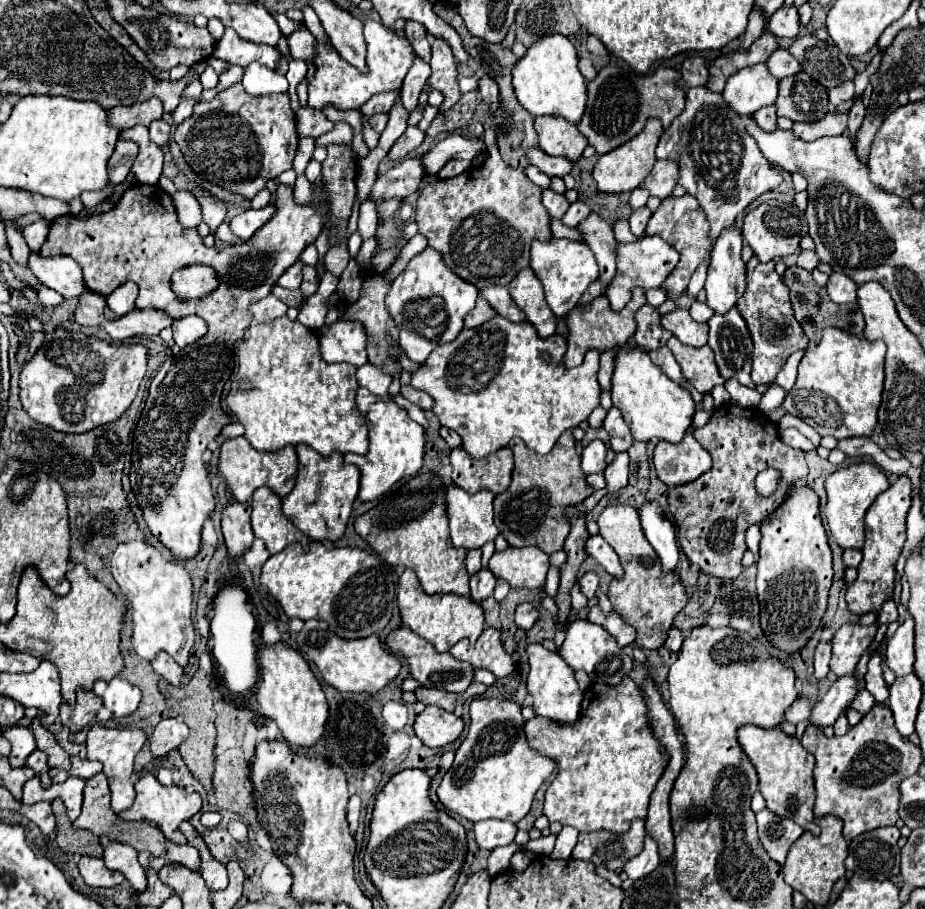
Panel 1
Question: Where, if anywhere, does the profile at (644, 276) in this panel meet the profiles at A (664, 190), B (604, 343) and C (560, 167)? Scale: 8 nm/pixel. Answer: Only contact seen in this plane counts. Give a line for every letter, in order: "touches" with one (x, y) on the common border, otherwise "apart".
A: apart
B: touches (627, 301)
C: apart

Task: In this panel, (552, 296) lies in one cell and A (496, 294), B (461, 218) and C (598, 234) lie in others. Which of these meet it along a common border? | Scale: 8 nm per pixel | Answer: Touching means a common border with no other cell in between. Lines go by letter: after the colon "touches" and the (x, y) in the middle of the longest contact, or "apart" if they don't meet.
A: apart
B: touches (530, 246)
C: touches (594, 257)

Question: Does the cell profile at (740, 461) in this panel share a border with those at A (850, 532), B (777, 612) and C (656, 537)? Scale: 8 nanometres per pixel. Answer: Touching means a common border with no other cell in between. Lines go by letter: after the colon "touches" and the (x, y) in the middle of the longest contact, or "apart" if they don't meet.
A: apart
B: touches (779, 506)
C: touches (676, 537)

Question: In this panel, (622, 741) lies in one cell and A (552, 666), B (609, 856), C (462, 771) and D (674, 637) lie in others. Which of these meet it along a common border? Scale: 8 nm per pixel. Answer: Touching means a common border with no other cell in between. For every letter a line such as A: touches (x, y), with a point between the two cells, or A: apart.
A: touches (579, 710)
B: touches (613, 831)
C: touches (533, 748)
D: apart

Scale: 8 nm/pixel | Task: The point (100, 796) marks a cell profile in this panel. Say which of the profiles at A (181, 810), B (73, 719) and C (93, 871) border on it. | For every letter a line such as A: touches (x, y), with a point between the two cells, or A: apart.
A: touches (145, 822)
B: apart
C: apart

